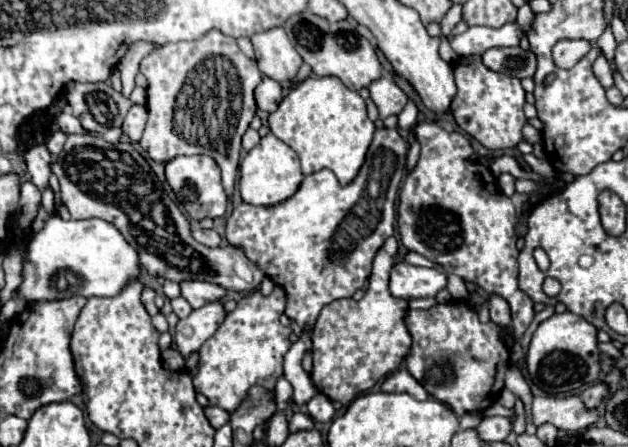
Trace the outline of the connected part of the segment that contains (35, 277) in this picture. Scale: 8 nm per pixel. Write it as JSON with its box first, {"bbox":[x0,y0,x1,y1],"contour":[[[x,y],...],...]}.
{"bbox":[17,216,141,302],"contour":[[[51,216],[43,230],[29,242],[29,252],[23,262],[23,284],[17,290],[17,298],[27,302],[59,300],[71,296],[117,296],[127,284],[139,278],[141,266],[135,248],[123,238],[123,234],[105,220],[63,220]]]}

